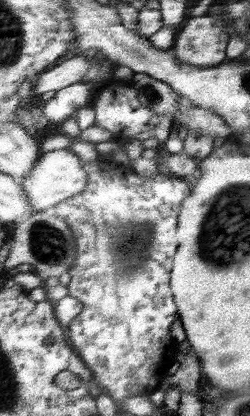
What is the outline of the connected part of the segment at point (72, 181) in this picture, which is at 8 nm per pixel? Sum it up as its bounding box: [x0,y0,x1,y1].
[23,148,88,212]

